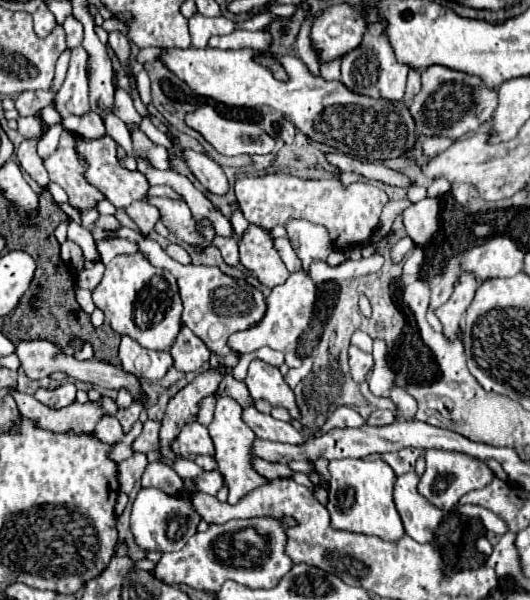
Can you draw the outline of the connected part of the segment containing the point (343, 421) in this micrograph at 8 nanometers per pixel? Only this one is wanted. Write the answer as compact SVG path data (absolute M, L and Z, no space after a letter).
M340 406L336 408L336 412L332 412L332 416L328 418L328 422L314 434L324 434L328 432L328 428L360 428L364 424L364 418L350 406Z

